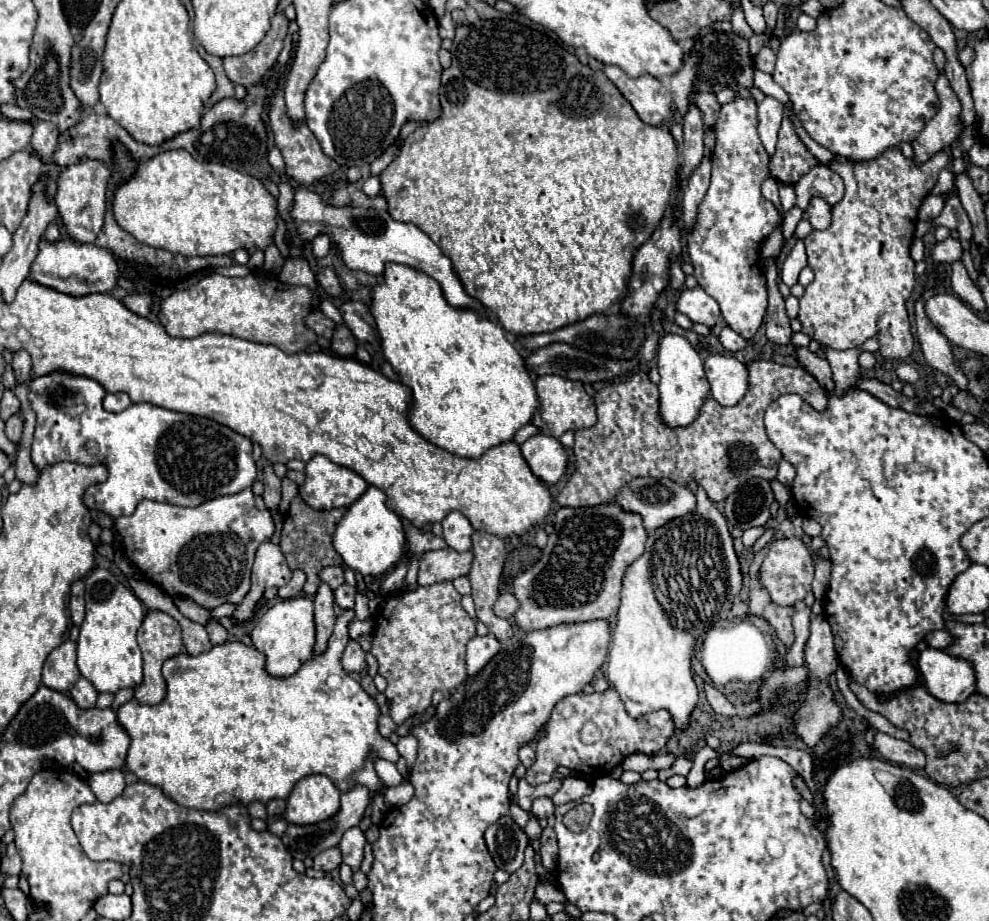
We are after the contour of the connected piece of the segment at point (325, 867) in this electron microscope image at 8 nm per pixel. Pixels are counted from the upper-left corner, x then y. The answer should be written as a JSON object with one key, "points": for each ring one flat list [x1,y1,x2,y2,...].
{"points":[[337,846,327,848,313,858,313,868,323,870,323,872,333,872,339,868,339,864,341,864,341,850]]}

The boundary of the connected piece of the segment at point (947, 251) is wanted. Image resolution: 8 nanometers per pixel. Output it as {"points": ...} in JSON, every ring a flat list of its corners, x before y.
{"points":[[947,238,941,244,935,244,931,248,931,258,939,264,951,264,961,258,961,244,955,238]]}

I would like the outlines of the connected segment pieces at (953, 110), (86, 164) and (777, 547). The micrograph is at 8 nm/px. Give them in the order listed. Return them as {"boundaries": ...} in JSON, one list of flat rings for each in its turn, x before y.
{"boundaries":[[[939,74,935,82,935,92,939,96,939,108,935,116,925,124,921,134,911,142,913,146,913,162,923,164,933,154,949,146,957,140,961,126,959,126,959,102,955,102,953,90,947,86,945,74]],[[83,158,73,166,61,168,57,176,57,194,55,204,59,208,59,216,67,228,67,234,79,242,95,242,105,216,105,192,109,188,111,168,99,160]],[[781,538,773,540,769,546,769,554,761,566,761,584,767,588,771,600,777,606,793,606,803,600,811,590,813,582,813,560,809,548,799,538]]]}

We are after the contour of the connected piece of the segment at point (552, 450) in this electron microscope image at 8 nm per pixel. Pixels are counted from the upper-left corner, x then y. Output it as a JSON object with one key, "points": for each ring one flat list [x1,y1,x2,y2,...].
{"points":[[535,434,521,444,521,452,527,466,531,468,533,476,539,482,551,486,565,474,567,454,559,444,559,440,547,438,543,434]]}

